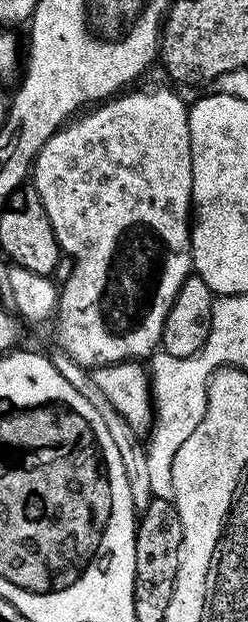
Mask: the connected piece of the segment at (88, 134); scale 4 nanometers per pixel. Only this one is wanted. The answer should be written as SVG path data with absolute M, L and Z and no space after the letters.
M153 87L150 91L130 90L128 93L118 94L108 101L86 110L80 117L65 123L60 131L55 132L41 146L37 158L33 161L31 186L37 190L43 201L43 209L47 213L49 224L62 252L73 260L71 277L60 288L57 300L55 316L57 339L61 342L60 350L71 356L74 363L78 363L86 369L104 367L107 363L141 361L152 356L161 346L161 334L163 325L167 321L167 313L171 309L183 281L191 274L193 250L189 244L189 233L193 206L193 174L191 173L189 107L172 91L174 88L169 87Z

